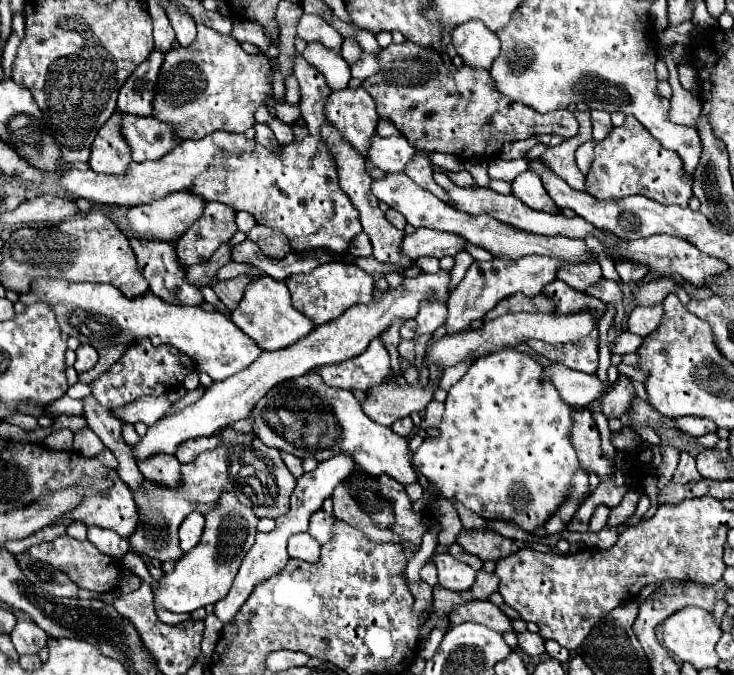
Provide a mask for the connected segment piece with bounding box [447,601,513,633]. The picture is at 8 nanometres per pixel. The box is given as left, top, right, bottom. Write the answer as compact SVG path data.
M491 601L463 603L463 605L455 607L447 617L449 617L451 625L459 625L463 621L475 621L475 623L487 625L489 629L495 629L499 633L505 633L505 631L513 629L509 617L497 605L493 605Z

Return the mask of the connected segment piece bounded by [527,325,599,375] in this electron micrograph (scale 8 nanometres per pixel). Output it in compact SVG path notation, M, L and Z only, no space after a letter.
M597 325L593 327L593 331L575 341L575 343L545 343L545 341L537 341L537 339L529 339L527 345L547 357L553 363L563 363L575 371L583 371L583 373L597 373L597 365L599 365L599 329Z

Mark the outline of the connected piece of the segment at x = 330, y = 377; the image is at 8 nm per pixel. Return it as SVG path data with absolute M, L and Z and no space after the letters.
M375 339L359 357L353 357L351 361L339 365L327 365L317 371L331 387L347 391L367 391L369 387L381 385L389 379L391 355L387 353L381 339Z

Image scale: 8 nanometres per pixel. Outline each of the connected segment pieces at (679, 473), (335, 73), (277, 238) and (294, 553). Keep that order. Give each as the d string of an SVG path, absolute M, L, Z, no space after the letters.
M683 451L683 453L681 453L681 461L679 461L677 469L675 469L673 481L677 481L677 483L687 483L687 481L697 481L699 477L701 477L701 475L699 475L697 469L695 469L695 457L693 457L691 453Z
M307 43L307 47L301 53L301 57L309 65L313 65L327 79L327 85L333 91L339 91L339 89L345 89L347 87L347 83L351 79L349 63L341 55L337 55L335 51L325 49L319 43Z
M255 225L247 233L247 237L251 241L255 241L261 247L261 251L271 259L283 259L291 251L287 237L271 227L265 227L265 225Z
M297 533L297 535L293 535L289 539L287 551L289 551L289 557L303 559L307 563L317 563L319 561L321 545L309 533Z

